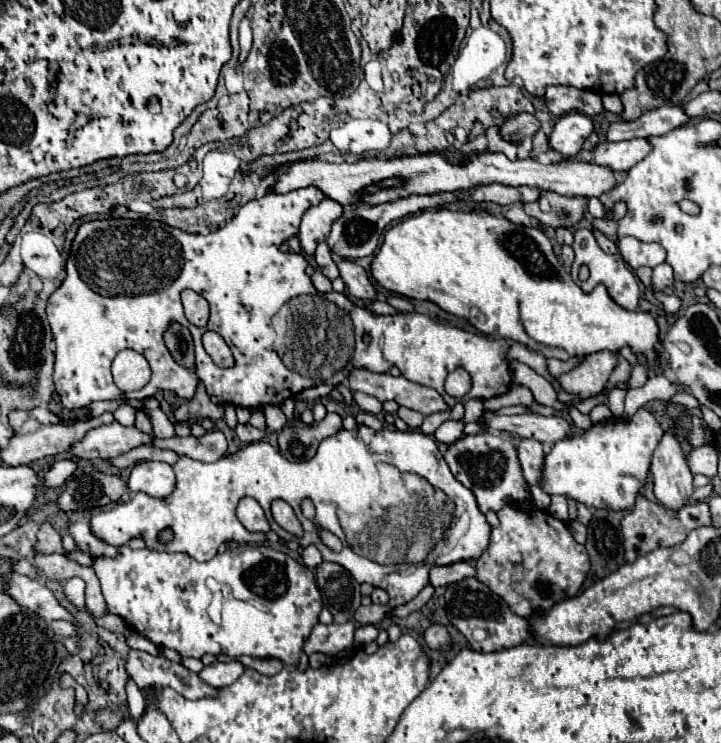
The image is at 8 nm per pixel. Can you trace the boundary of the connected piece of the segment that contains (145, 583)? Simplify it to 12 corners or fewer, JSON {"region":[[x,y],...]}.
{"region":[[269,546],[95,558],[111,614],[183,658],[297,664],[315,574]]}

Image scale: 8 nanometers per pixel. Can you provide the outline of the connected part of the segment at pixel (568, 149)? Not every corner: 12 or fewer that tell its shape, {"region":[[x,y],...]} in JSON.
{"region":[[581,112],[557,118],[549,144],[563,158],[583,148],[593,120]]}

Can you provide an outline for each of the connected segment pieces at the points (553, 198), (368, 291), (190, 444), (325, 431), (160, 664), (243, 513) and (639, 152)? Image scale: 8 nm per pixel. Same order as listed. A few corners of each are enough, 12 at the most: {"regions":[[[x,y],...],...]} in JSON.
{"regions":[[[543,192],[523,210],[545,226],[581,220],[587,198]],[[341,260],[339,272],[351,296],[375,300],[367,272],[353,260]],[[219,430],[201,438],[153,438],[151,446],[173,450],[201,462],[215,462],[227,452]],[[339,414],[285,426],[277,436],[289,462],[307,462],[321,440],[341,430]],[[129,650],[125,670],[141,690],[169,686],[189,700],[215,696],[179,662]],[[241,498],[239,522],[251,532],[269,532],[269,522],[255,498]],[[645,138],[603,142],[593,164],[627,172],[651,152]]]}

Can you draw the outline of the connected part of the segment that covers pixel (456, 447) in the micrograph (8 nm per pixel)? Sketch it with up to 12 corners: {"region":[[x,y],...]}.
{"region":[[487,432],[445,462],[483,512],[527,496],[515,444]]}

